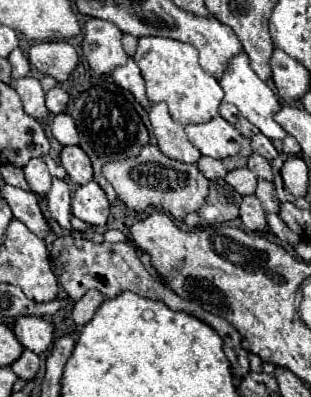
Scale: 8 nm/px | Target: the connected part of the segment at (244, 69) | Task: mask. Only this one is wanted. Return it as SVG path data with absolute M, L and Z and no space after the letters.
M245 53L243 55L237 55L237 57L233 57L229 61L229 67L225 69L223 79L221 79L221 87L225 91L225 101L231 103L231 105L235 105L239 109L239 113L245 119L249 119L265 137L269 137L271 141L283 141L283 137L287 137L285 129L273 119L273 115L281 109L281 103L275 97L273 89L255 75L255 71L251 69L249 59L247 59Z

